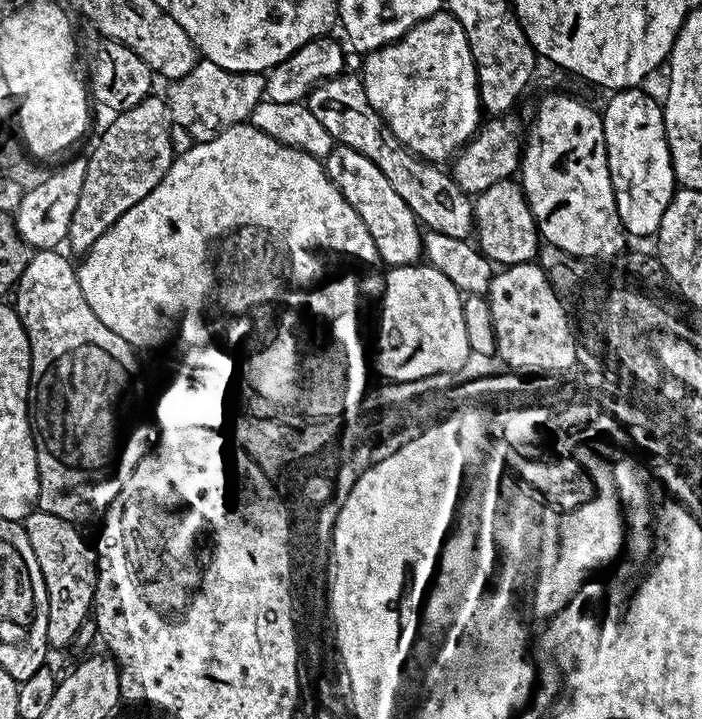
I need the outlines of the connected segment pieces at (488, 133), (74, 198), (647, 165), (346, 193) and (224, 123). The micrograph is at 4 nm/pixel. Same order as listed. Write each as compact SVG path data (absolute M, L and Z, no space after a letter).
M505 114L499 118L485 119L476 129L475 136L456 153L450 164L450 175L464 192L479 194L494 186L494 182L502 182L517 175L522 145L526 140L526 128L514 117Z
M68 160L61 168L52 168L50 178L34 189L23 193L21 201L14 211L17 234L33 250L41 248L59 249L68 239L70 218L74 214L74 206L78 206L78 198L82 194L85 161Z
M637 86L613 91L602 115L618 218L629 237L652 238L660 231L662 214L666 214L666 206L670 206L678 185L666 142L661 101L644 90Z
M336 144L327 153L323 165L334 186L342 190L342 198L346 198L346 202L358 210L362 222L366 222L366 230L370 230L370 238L374 238L381 261L394 268L417 263L422 256L422 225L410 206L402 202L402 197L394 194L394 186L386 182L382 170L378 170L366 154L358 154L358 150L350 150L350 146L345 144Z
M199 59L193 70L182 78L171 81L164 92L171 123L186 130L192 140L208 140L221 128L247 121L254 106L265 97L265 73L232 72L209 60Z

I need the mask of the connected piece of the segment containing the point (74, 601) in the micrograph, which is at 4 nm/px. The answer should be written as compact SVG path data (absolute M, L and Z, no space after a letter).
M33 510L23 521L26 538L30 538L30 546L34 550L34 558L38 558L38 570L42 570L42 582L46 582L46 638L49 649L64 648L73 643L79 628L89 619L96 598L96 549L79 532L77 525L71 520L58 518L58 514Z

